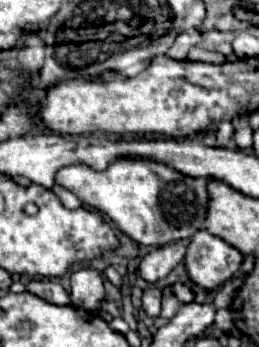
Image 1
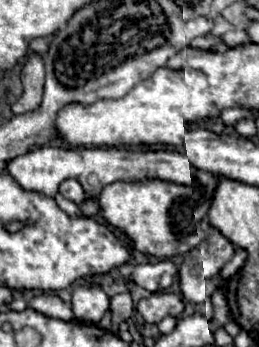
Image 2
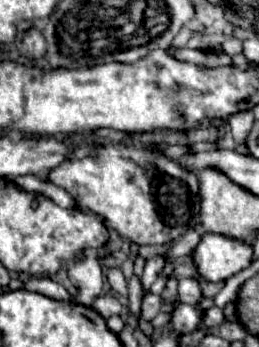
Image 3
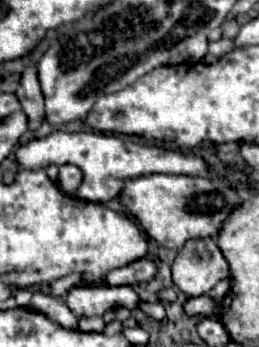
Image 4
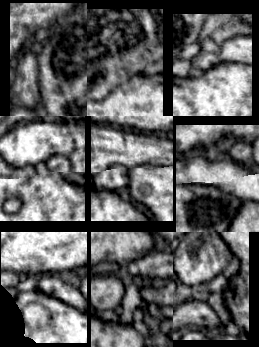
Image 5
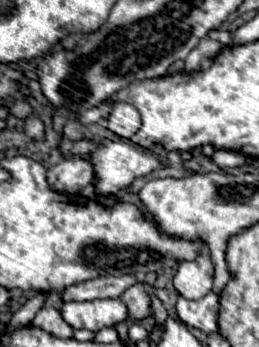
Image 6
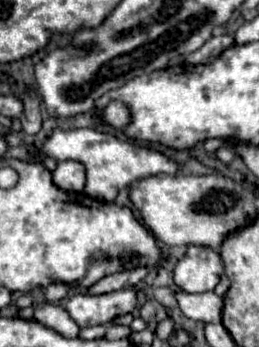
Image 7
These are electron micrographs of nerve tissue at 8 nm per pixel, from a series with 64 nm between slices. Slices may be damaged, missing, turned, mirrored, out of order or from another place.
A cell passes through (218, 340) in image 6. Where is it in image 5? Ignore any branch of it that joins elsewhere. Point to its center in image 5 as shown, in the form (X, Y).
(193, 313)

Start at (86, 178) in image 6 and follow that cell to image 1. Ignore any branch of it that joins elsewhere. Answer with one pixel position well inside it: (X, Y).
(153, 203)

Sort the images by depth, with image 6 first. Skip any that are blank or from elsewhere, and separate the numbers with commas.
6, 7, 4, 5, 2, 1, 3

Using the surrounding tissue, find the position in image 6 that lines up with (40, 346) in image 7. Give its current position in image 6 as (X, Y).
(40, 344)

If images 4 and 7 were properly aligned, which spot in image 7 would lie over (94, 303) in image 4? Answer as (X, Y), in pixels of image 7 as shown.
(98, 305)

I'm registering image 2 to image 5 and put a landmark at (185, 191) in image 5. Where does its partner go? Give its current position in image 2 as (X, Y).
(175, 194)

